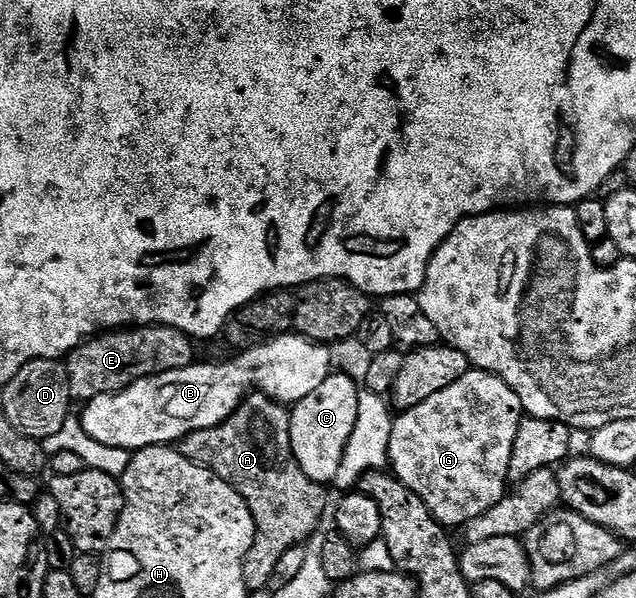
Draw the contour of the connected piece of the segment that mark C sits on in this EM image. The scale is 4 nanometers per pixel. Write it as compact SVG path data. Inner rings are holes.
M331 373L313 393L308 393L290 411L292 453L300 469L312 481L323 485L333 484L345 447L352 436L358 413L359 384L352 377Z

